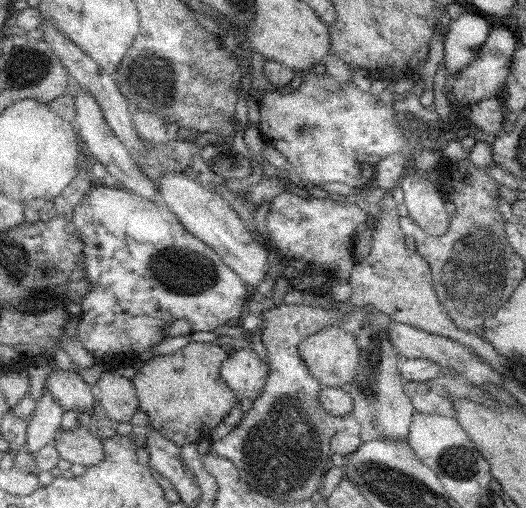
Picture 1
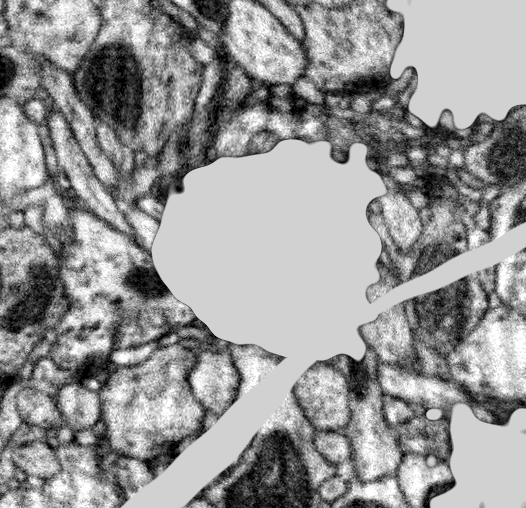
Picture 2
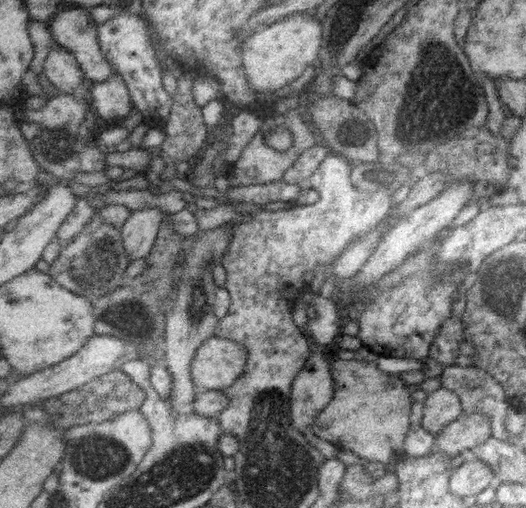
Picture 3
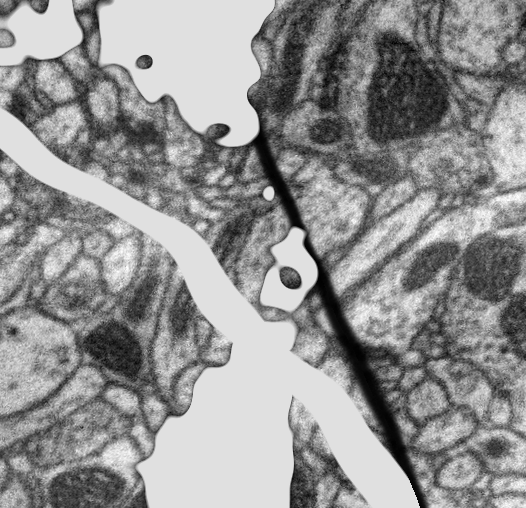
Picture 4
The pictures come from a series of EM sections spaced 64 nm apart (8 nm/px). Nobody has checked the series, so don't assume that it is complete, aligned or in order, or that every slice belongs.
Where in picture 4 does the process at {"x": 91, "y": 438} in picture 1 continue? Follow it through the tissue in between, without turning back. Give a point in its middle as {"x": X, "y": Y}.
{"x": 460, "y": 472}

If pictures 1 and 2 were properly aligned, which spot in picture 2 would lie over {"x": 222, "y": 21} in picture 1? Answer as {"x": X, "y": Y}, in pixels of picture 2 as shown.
{"x": 188, "y": 15}

